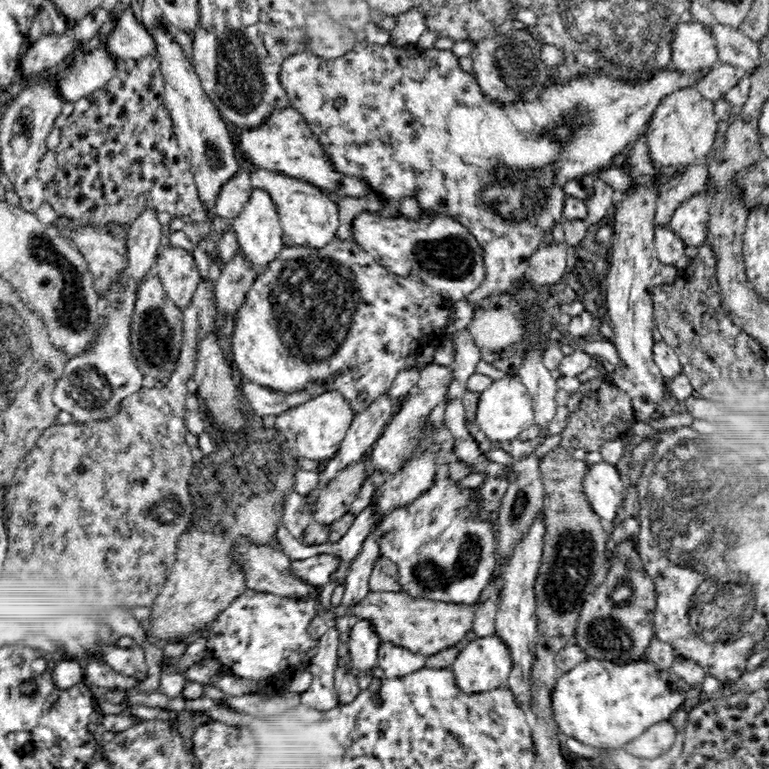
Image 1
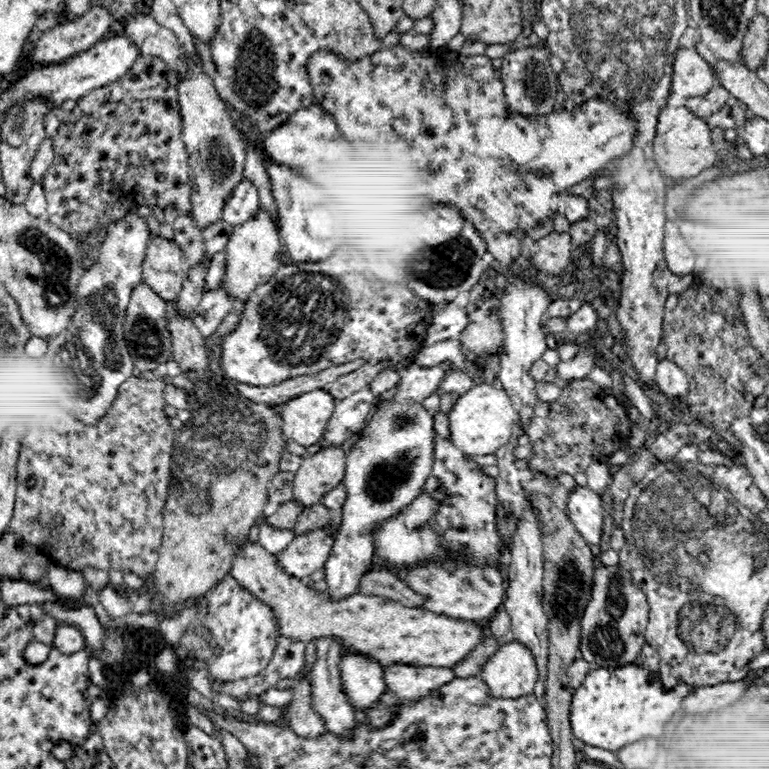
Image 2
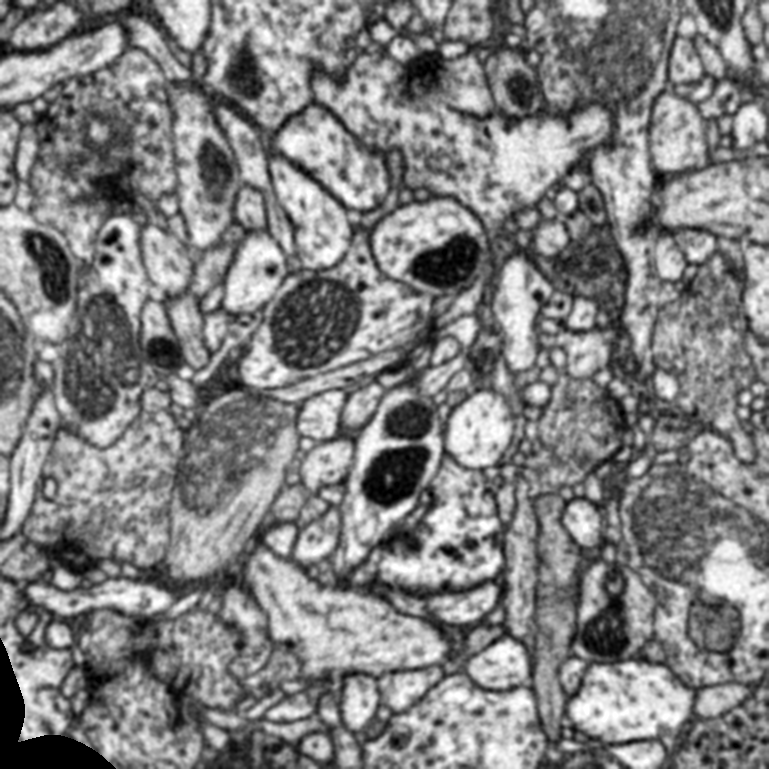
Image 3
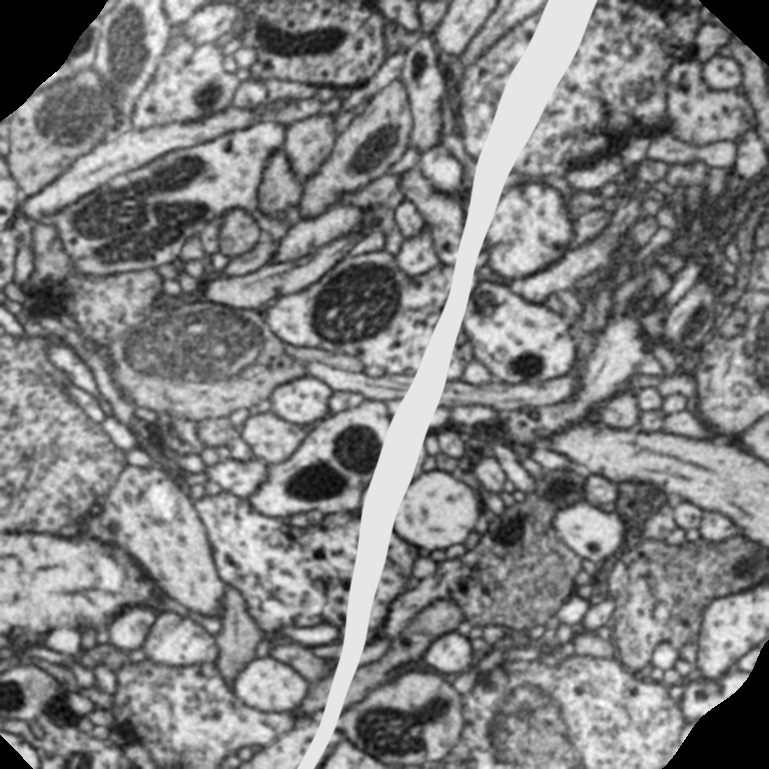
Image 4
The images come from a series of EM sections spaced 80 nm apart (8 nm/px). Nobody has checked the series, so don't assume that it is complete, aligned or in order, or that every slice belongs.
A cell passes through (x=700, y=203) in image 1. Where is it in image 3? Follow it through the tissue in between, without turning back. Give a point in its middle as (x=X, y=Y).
(x=697, y=247)

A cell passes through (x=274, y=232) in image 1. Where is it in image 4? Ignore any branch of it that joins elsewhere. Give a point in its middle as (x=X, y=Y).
(x=303, y=238)

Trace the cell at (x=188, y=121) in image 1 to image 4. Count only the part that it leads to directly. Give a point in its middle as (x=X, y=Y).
(x=369, y=145)

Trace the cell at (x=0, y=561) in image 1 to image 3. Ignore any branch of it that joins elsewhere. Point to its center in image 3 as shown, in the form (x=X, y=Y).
(x=26, y=466)

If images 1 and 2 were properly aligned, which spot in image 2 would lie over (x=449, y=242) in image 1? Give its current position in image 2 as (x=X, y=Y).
(x=447, y=246)

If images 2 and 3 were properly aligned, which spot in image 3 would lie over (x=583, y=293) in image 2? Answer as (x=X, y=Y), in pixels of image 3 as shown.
(x=580, y=293)

